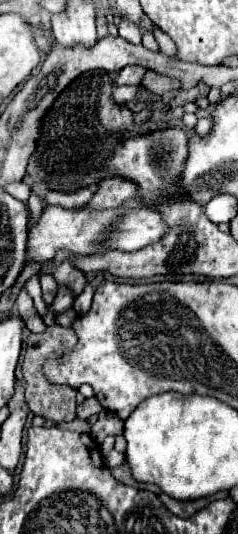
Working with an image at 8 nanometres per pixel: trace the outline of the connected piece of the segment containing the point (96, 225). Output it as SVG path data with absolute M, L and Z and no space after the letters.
M46 206L42 210L40 220L30 220L28 224L28 262L48 262L56 256L58 250L66 250L70 254L90 255L96 250L138 250L146 244L154 244L164 236L164 222L160 222L160 214L150 208L116 208L116 210L88 210L76 208L68 210L62 206Z

